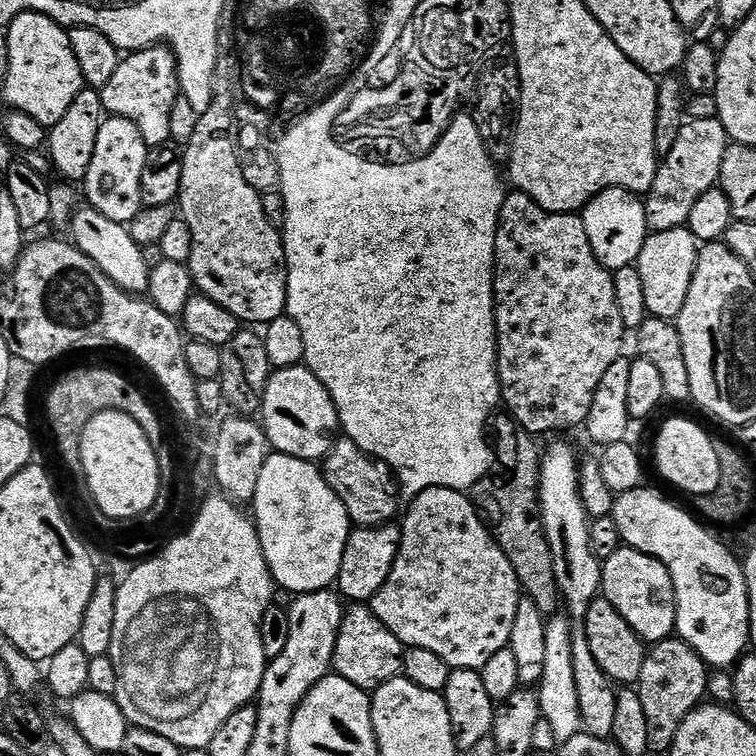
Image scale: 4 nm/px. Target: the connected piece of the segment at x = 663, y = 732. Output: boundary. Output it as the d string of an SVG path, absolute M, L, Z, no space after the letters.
M669 638L647 649L642 662L642 674L638 691L642 698L642 710L646 710L646 730L650 734L649 753L667 753L674 742L678 726L690 713L700 707L708 692L710 669L703 658L686 641Z

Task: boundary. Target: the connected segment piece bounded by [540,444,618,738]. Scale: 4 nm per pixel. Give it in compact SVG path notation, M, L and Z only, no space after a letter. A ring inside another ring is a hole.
M556 444L549 452L545 451L540 466L540 517L544 519L544 533L550 542L550 550L554 558L554 574L560 587L563 607L570 617L572 626L572 653L574 654L574 687L578 690L578 710L580 711L580 723L583 731L591 736L611 737L614 730L614 713L618 710L616 705L617 689L613 681L598 666L594 659L594 653L590 650L590 638L586 638L586 626L584 619L590 610L590 606L601 595L600 569L602 562L594 558L594 550L590 542L590 530L588 529L590 517L588 511L582 506L580 497L580 464L576 460L576 452L568 444Z

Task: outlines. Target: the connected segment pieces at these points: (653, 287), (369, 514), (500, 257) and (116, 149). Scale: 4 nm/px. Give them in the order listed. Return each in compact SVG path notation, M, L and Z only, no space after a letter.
M687 226L648 235L635 266L642 278L649 317L675 321L676 316L682 314L682 305L686 302L686 294L690 294L690 282L694 278L700 249L696 236Z
M347 438L337 439L322 461L322 471L330 490L334 490L342 506L346 506L353 525L376 528L397 519L398 492L394 487L393 477L371 456L366 455L354 441Z
M515 190L509 191L502 202L500 221L496 231L496 277L494 278L494 302L496 303L496 373L500 379L500 398L503 407L512 419L519 422L521 428L541 438L547 432L564 432L567 428L576 428L585 423L590 414L590 402L594 402L594 390L598 390L598 382L606 375L606 370L616 360L621 359L624 348L626 329L622 322L622 314L618 314L618 298L614 298L614 282L612 272L598 262L594 250L590 246L590 238L586 238L586 226L583 215L575 212L547 212L526 194Z
M108 116L102 130L98 130L98 143L94 146L94 159L82 182L82 192L87 203L98 214L106 214L110 222L128 225L144 207L142 202L142 170L150 149L148 143L138 134L138 126L126 118Z

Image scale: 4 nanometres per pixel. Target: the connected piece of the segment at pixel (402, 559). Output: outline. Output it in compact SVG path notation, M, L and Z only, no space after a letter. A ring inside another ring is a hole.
M431 488L415 496L407 507L408 513L405 514L404 520L402 516L402 523L400 524L398 558L394 558L390 578L386 578L382 590L378 590L378 594L372 597L370 601L372 612L408 648L434 650L434 654L438 654L438 658L445 660L451 669L474 668L483 670L486 662L490 662L490 658L494 658L494 654L498 654L503 648L509 647L512 642L514 618L518 618L518 606L522 599L522 589L514 574L514 566L510 566L510 558L506 558L504 551L496 545L496 539L489 532L488 525L480 519L476 512L476 505L465 493L455 492L449 488Z

